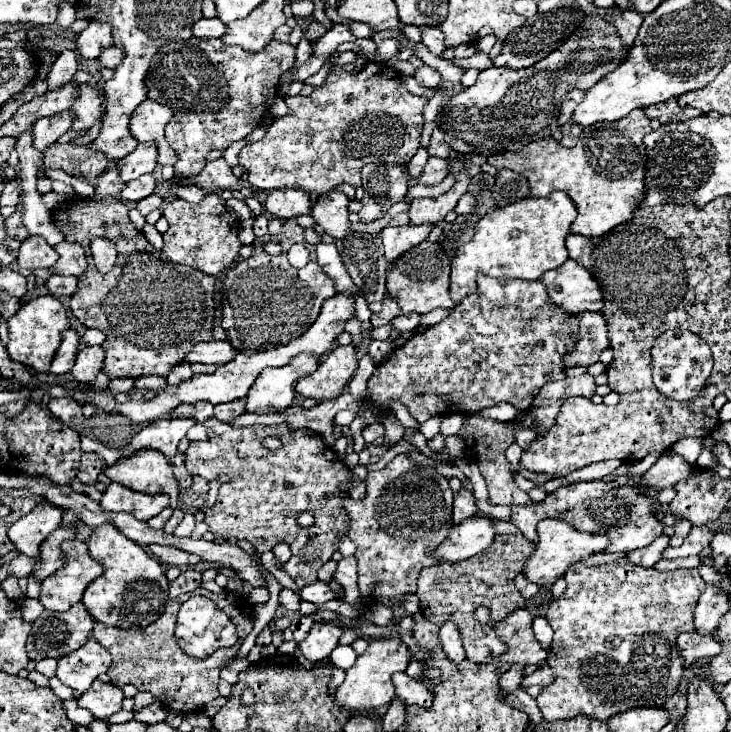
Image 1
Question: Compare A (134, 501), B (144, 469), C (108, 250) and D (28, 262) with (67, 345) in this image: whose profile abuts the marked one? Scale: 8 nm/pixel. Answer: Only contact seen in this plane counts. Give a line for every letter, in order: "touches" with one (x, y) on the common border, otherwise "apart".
A: apart
B: apart
C: apart
D: apart

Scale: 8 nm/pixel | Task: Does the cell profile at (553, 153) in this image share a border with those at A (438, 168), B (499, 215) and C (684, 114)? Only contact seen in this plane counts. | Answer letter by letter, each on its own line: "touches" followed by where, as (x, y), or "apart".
A: apart
B: touches (568, 197)
C: touches (645, 115)

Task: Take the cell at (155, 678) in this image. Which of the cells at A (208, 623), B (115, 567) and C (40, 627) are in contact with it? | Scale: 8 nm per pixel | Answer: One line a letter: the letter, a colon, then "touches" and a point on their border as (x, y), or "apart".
A: touches (222, 611)
B: touches (134, 626)
C: touches (91, 629)

